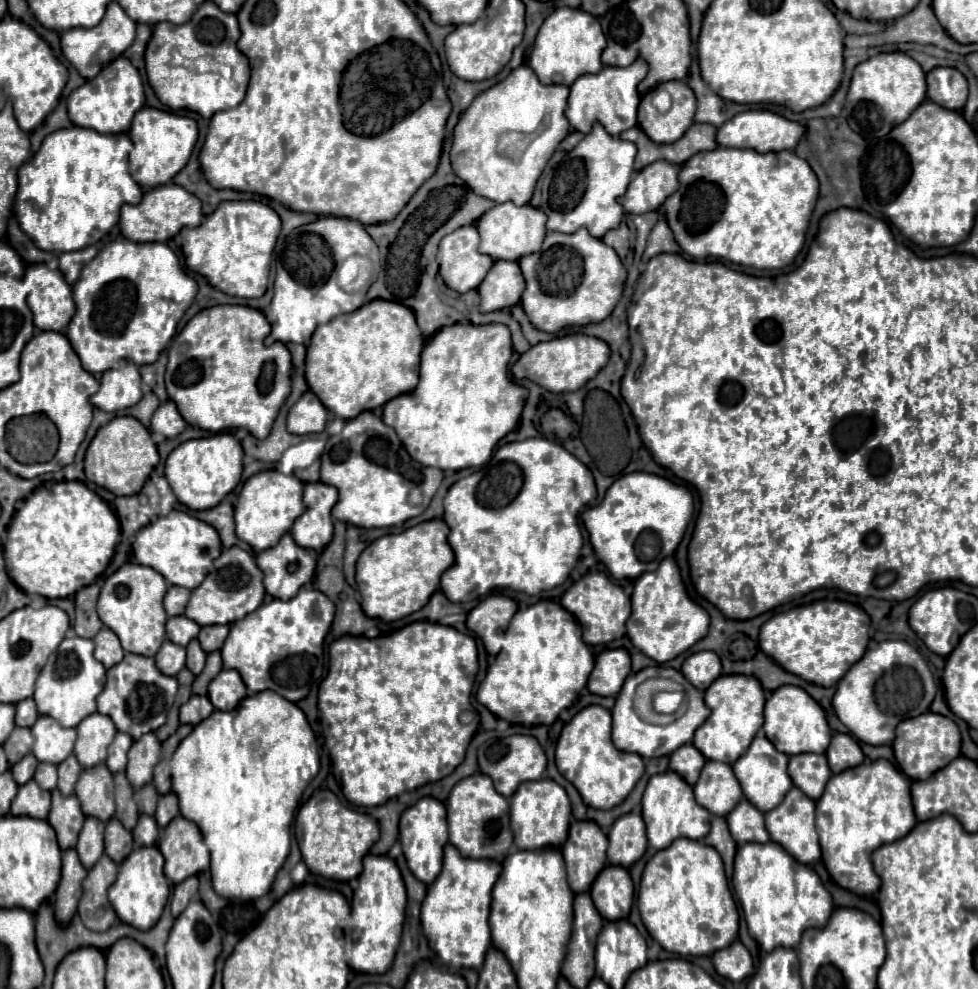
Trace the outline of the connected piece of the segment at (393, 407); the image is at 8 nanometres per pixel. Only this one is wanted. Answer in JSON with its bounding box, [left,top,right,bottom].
[382,323,528,471]

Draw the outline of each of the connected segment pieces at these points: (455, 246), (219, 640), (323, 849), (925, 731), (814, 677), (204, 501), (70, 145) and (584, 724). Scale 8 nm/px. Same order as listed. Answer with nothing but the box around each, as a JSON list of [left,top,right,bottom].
[[438,225,494,293],[198,625,228,653],[296,791,380,881],[892,711,960,781],[760,601,870,687],[166,433,242,511],[14,127,142,253],[556,705,644,809]]

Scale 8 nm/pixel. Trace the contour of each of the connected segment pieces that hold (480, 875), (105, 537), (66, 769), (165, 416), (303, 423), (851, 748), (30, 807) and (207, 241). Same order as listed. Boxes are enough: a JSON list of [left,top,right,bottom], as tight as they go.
[[422,845,502,969],[4,481,120,599],[58,755,82,795],[152,401,186,439],[288,391,328,435],[826,733,864,773],[12,779,50,819],[180,201,280,299]]

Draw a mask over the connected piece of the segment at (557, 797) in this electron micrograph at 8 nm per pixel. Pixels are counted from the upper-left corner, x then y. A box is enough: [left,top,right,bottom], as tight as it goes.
[510,779,570,849]

